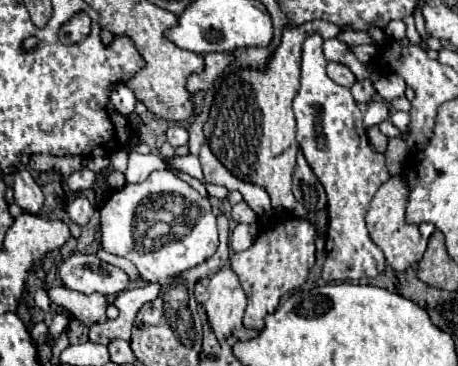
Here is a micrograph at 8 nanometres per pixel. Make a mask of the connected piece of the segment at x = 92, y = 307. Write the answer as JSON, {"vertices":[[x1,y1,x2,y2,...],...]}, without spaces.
{"vertices":[[64,286,51,288,47,294,53,304,67,308,69,312,73,312,75,318,79,318,87,326,107,320,105,308,108,307,108,302,103,294,95,292,95,294,85,295]]}

